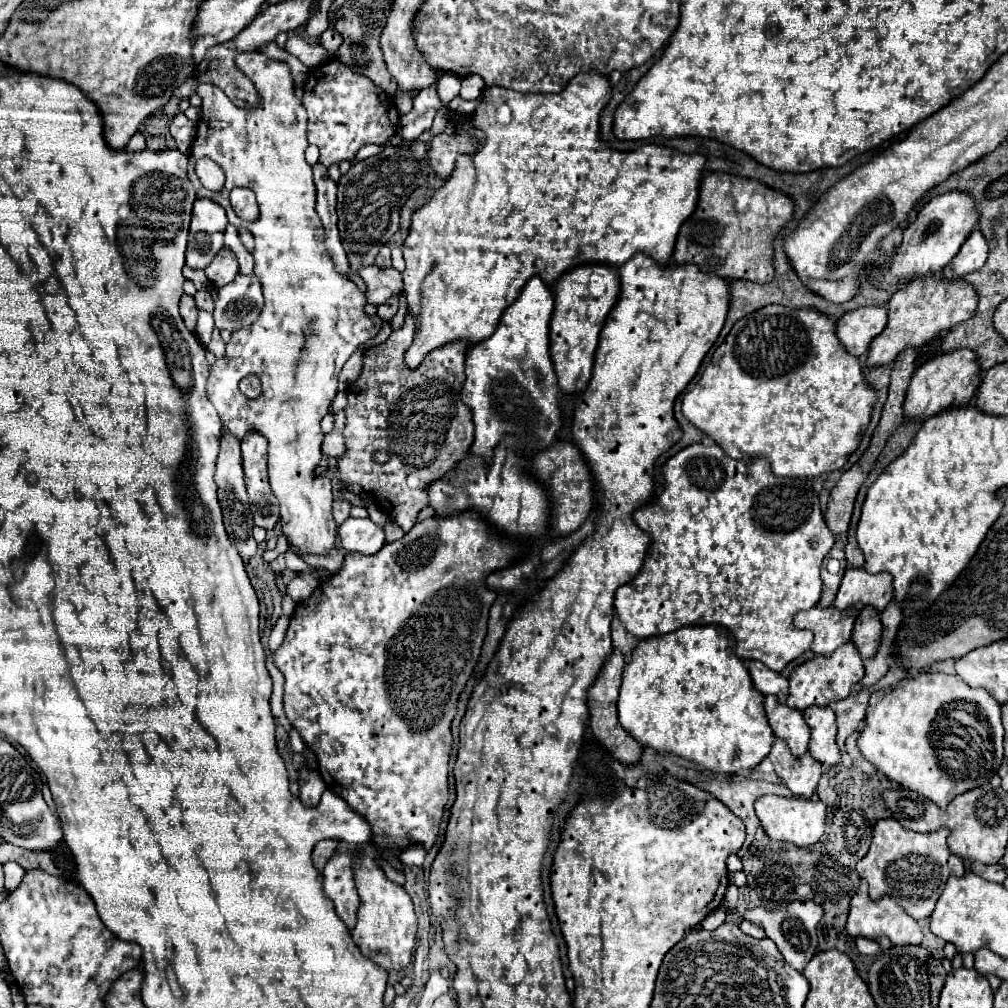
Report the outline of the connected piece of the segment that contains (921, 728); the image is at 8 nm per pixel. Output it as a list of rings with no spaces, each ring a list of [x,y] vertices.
[[[925,673],[901,679],[875,705],[867,707],[865,721],[867,725],[859,737],[863,757],[891,781],[925,795],[943,811],[957,795],[989,783],[1003,763],[1001,705],[983,687],[969,687],[959,675]]]

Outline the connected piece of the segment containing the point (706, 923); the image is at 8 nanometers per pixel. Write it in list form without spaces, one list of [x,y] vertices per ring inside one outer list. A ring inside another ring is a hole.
[[[719,907],[719,909],[715,909],[713,913],[709,913],[705,919],[703,919],[703,923],[701,923],[701,927],[703,929],[717,929],[723,921],[725,921],[725,911]]]

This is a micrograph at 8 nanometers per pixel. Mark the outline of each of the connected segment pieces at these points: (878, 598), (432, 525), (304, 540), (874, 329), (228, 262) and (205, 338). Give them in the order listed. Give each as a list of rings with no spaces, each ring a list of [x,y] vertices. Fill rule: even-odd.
[[[847,567],[845,577],[841,581],[841,589],[839,589],[833,605],[839,611],[843,611],[849,605],[861,601],[863,605],[873,605],[879,611],[883,611],[891,599],[893,599],[891,575],[887,575],[887,573],[871,575],[863,567],[859,567],[859,569]]]
[[[473,509],[451,513],[445,519],[431,517],[431,519],[423,519],[421,523],[415,523],[415,527],[409,533],[405,533],[401,539],[393,543],[385,543],[385,547],[371,557],[359,555],[359,553],[347,553],[343,567],[337,573],[333,573],[323,585],[319,583],[317,589],[311,593],[311,597],[307,601],[305,599],[299,601],[295,607],[285,641],[273,653],[277,669],[285,675],[283,703],[285,703],[287,719],[301,733],[305,745],[317,755],[319,773],[327,783],[327,789],[339,795],[341,799],[345,799],[347,805],[371,825],[371,843],[375,843],[379,851],[387,851],[387,849],[405,851],[407,845],[421,845],[425,851],[429,851],[437,839],[443,807],[449,799],[447,767],[449,767],[449,755],[453,747],[451,721],[457,715],[457,699],[465,689],[467,681],[471,679],[473,669],[479,661],[481,647],[487,635],[489,607],[497,597],[495,589],[489,589],[485,585],[485,579],[487,575],[501,571],[511,563],[519,561],[521,557],[527,555],[527,551],[529,551],[529,545],[525,541],[507,539],[501,531],[497,531],[491,523],[487,523],[483,515],[479,515]]]
[[[241,53],[235,57],[235,65],[239,67],[239,71],[243,73],[255,73],[255,89],[259,93],[259,105],[257,107],[251,107],[251,109],[241,109],[241,107],[235,107],[229,97],[215,85],[209,85],[209,83],[201,83],[197,87],[197,93],[199,97],[203,99],[203,105],[201,105],[201,119],[199,119],[199,127],[197,127],[197,139],[193,143],[193,149],[191,149],[191,155],[189,155],[189,179],[197,191],[197,197],[207,197],[219,205],[225,207],[227,211],[227,217],[229,217],[229,223],[235,225],[235,227],[243,227],[247,229],[253,237],[255,237],[255,249],[253,249],[253,257],[255,257],[255,275],[259,275],[261,283],[263,283],[263,295],[265,295],[265,305],[263,305],[263,311],[259,315],[259,319],[247,327],[241,327],[237,331],[231,333],[231,341],[227,343],[227,349],[225,349],[225,357],[223,359],[217,359],[211,367],[209,367],[209,379],[207,379],[207,397],[209,401],[213,403],[213,407],[219,411],[219,417],[223,421],[223,425],[241,441],[247,433],[251,431],[257,431],[261,433],[267,441],[269,441],[269,459],[267,459],[267,467],[269,467],[269,481],[271,481],[271,489],[275,493],[275,497],[279,499],[279,507],[281,507],[281,527],[283,527],[283,533],[289,537],[289,541],[293,543],[293,547],[297,547],[299,551],[305,551],[305,553],[325,553],[325,551],[331,551],[333,545],[335,545],[335,537],[337,537],[337,525],[333,521],[333,515],[331,515],[331,503],[333,503],[333,497],[331,497],[331,481],[329,477],[323,477],[323,475],[317,475],[317,467],[319,467],[319,461],[321,461],[321,441],[323,441],[323,431],[319,427],[319,421],[329,413],[329,407],[331,407],[331,401],[333,397],[337,395],[337,375],[343,367],[343,363],[351,357],[351,353],[361,345],[365,343],[367,339],[375,337],[383,325],[383,321],[375,315],[375,317],[367,317],[363,313],[363,307],[367,303],[365,299],[365,293],[351,281],[347,279],[345,275],[339,275],[339,271],[335,269],[335,263],[331,261],[327,249],[325,249],[325,231],[323,231],[323,223],[315,211],[315,185],[313,185],[313,173],[311,173],[311,165],[307,165],[305,161],[305,149],[307,149],[307,113],[305,113],[305,107],[301,105],[301,99],[295,95],[295,83],[293,83],[293,77],[291,77],[291,71],[289,71],[289,65],[283,63],[283,61],[273,61],[269,59],[267,55],[263,53]],[[201,157],[209,157],[211,161],[215,161],[225,177],[227,177],[227,183],[225,183],[225,189],[215,193],[215,191],[209,191],[201,185],[199,177],[195,175],[195,161],[201,159]],[[233,187],[247,187],[251,189],[255,195],[257,195],[257,203],[259,203],[259,211],[261,211],[261,217],[253,223],[249,221],[243,221],[239,217],[235,217],[233,209],[231,209],[231,203],[229,203],[229,193]],[[247,375],[257,375],[261,379],[261,395],[257,399],[249,399],[245,397],[241,391],[239,391],[239,381]]]
[[[859,307],[847,311],[837,321],[837,337],[843,341],[845,349],[855,355],[863,357],[869,349],[873,337],[877,337],[887,325],[887,307]]]
[[[223,247],[223,249],[215,255],[215,259],[207,265],[207,269],[205,269],[207,279],[209,279],[215,287],[223,287],[223,285],[231,283],[231,279],[235,279],[237,273],[239,273],[237,259],[235,259],[235,255],[233,255],[227,247]]]
[[[199,311],[199,321],[197,321],[197,327],[195,327],[195,333],[201,341],[201,345],[207,345],[211,341],[211,331],[213,331],[213,315],[207,313],[207,311]]]

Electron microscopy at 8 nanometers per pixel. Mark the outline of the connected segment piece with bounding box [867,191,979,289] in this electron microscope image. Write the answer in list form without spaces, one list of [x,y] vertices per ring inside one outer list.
[[[947,191],[943,195],[935,195],[927,205],[921,207],[917,219],[909,223],[903,233],[903,243],[893,255],[893,263],[889,269],[873,269],[867,277],[875,287],[889,289],[897,285],[901,279],[915,279],[927,273],[941,273],[943,267],[957,255],[963,241],[977,227],[979,211],[975,209],[975,201],[967,191]]]

